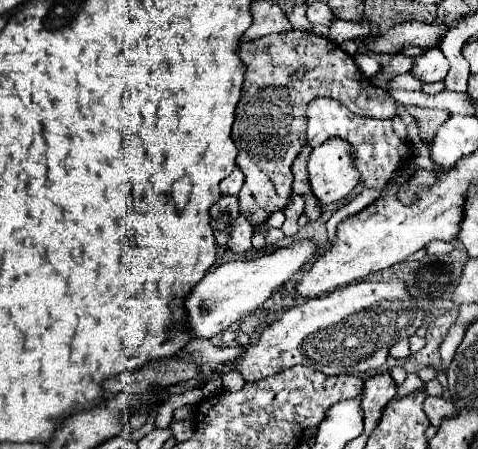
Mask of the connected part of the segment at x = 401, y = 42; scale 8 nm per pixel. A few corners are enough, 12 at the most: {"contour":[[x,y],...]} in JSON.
{"contour":[[405,21],[365,37],[369,53],[395,55],[405,47],[437,47],[445,25]]}

